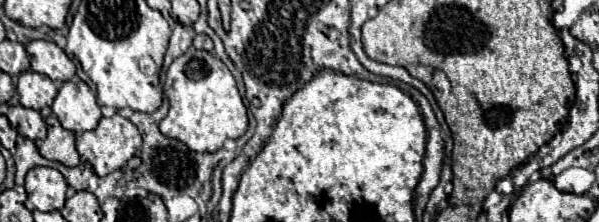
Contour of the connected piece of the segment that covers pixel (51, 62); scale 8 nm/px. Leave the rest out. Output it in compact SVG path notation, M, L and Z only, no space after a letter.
M33 40L25 48L31 60L31 68L35 72L45 74L53 82L59 82L59 84L75 76L75 64L67 58L67 54L55 42Z

